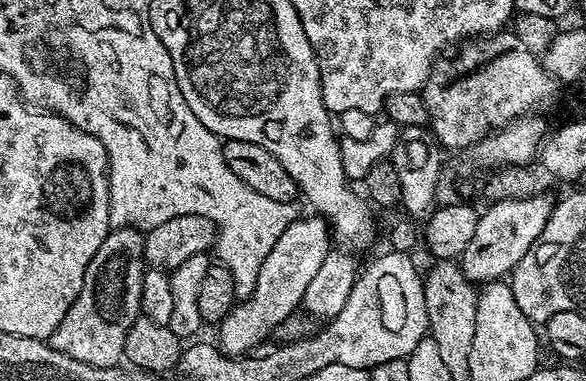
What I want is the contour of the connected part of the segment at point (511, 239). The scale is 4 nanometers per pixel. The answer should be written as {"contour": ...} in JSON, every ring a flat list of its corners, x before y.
{"contour":[[545,193,494,200,489,205,490,209,478,216,475,235,460,255,459,264,467,280,472,283,488,283,508,278,519,259,523,259,523,255,533,249,539,235,543,235,543,227,547,227,547,219,553,214,554,204,554,197]]}

